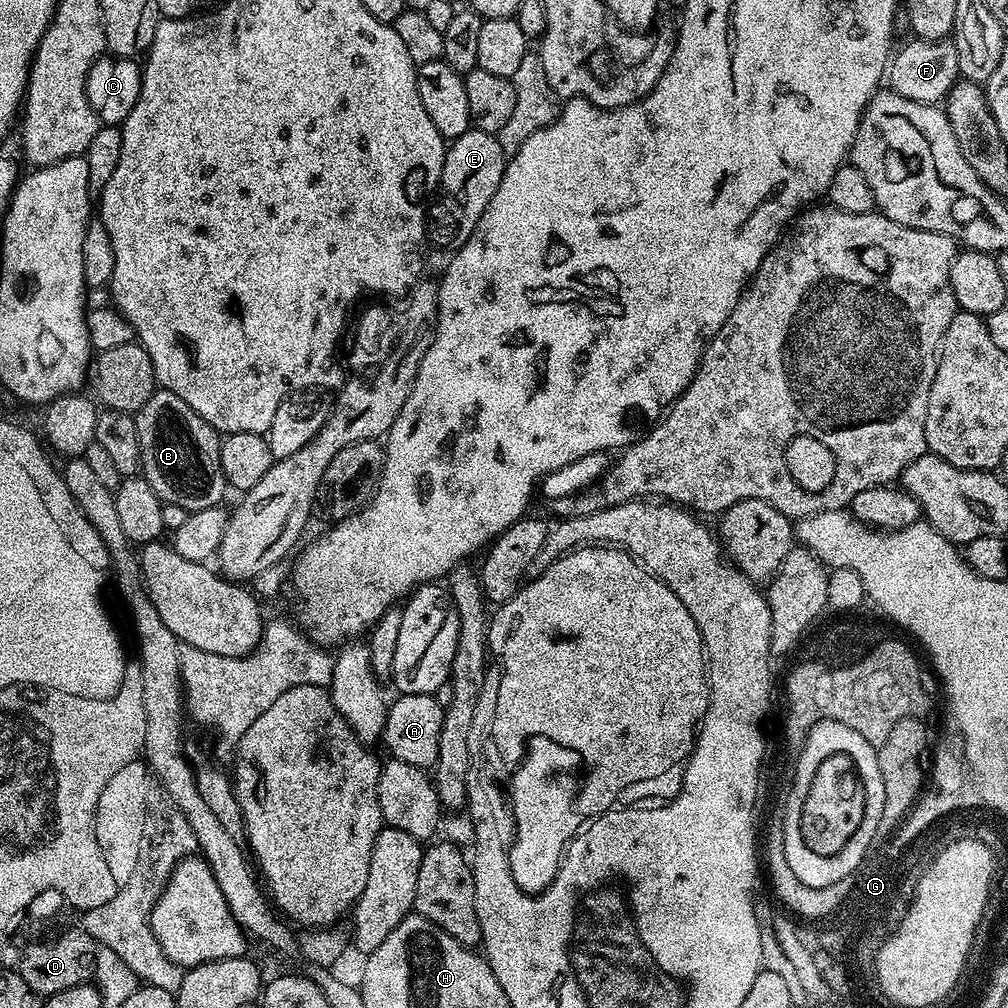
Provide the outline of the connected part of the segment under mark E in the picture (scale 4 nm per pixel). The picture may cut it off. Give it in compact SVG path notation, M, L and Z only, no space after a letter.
M471 127L466 134L462 134L457 140L451 141L447 145L440 175L440 187L438 195L435 197L437 200L433 204L431 201L426 208L426 236L431 247L433 244L436 248L455 250L468 241L470 234L474 234L474 230L478 226L478 218L482 218L486 206L490 206L490 198L494 198L494 190L498 190L498 186L502 182L505 163L506 154L500 145L499 135L491 132L483 132Z

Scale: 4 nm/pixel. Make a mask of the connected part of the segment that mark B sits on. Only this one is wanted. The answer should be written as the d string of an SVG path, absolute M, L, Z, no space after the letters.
M157 390L152 393L152 397L146 402L146 406L142 406L140 411L135 413L136 425L138 426L138 442L140 443L140 466L142 475L145 480L150 482L150 486L158 493L161 501L165 504L173 504L174 506L182 506L186 511L197 512L198 510L206 510L207 508L217 507L221 503L224 492L226 493L226 485L224 483L224 475L222 474L222 458L220 457L220 441L221 433L211 428L194 410L190 410L190 406L186 406L186 402L182 402L182 398L178 398L178 394Z

